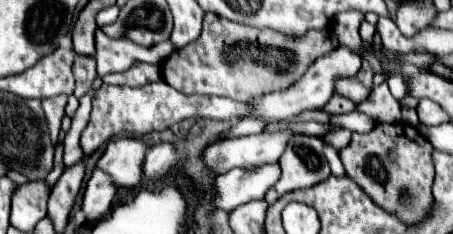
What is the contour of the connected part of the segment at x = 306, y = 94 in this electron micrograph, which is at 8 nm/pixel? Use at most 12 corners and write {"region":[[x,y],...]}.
{"region":[[346,46],[320,56],[290,90],[250,102],[254,116],[288,120],[318,110],[362,56]]}

